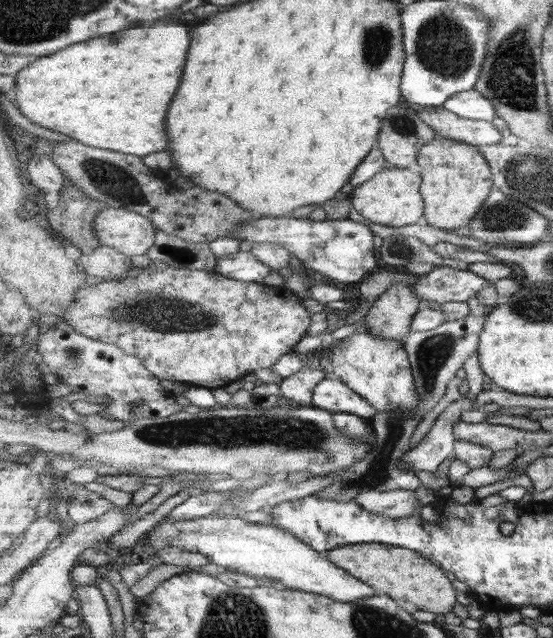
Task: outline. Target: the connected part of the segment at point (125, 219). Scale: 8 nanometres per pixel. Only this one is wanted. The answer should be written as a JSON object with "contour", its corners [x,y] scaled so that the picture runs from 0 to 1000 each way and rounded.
{"contour":[[[192,324],[170,345],[184,384],[237,401],[266,398],[280,384],[284,354],[266,339],[228,326]]]}

